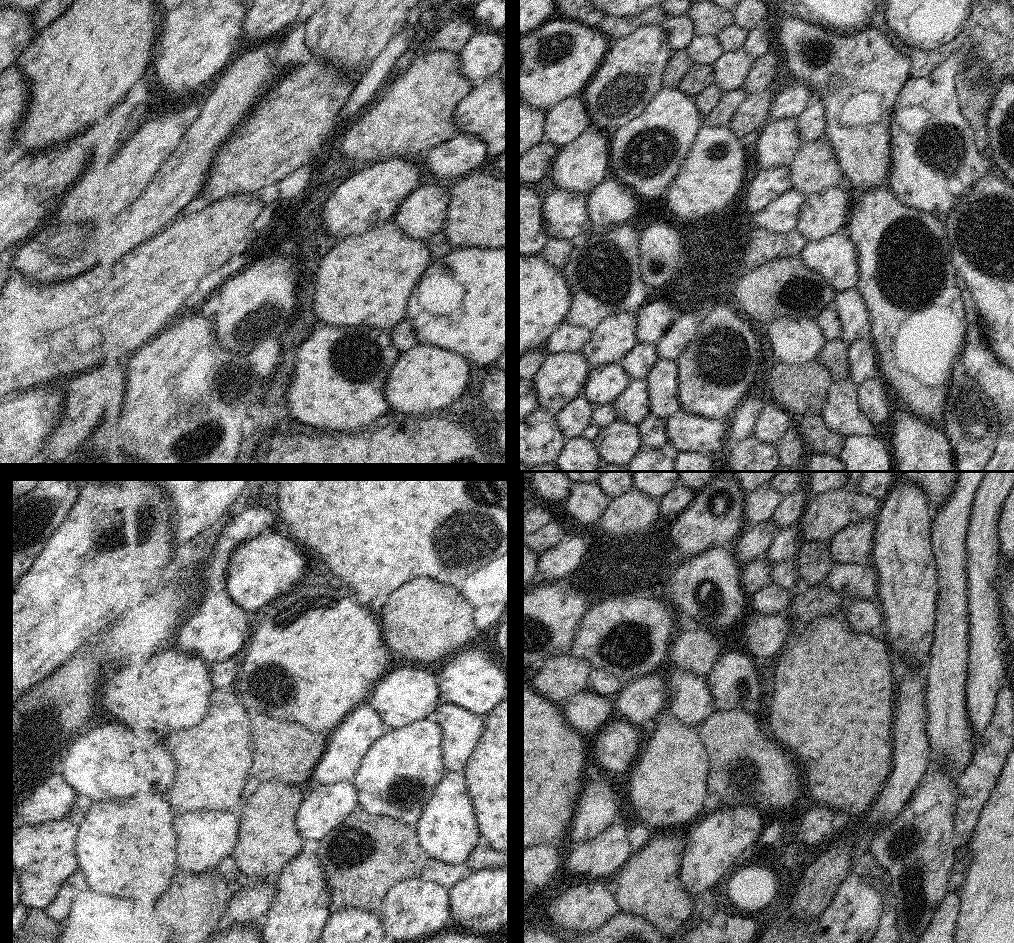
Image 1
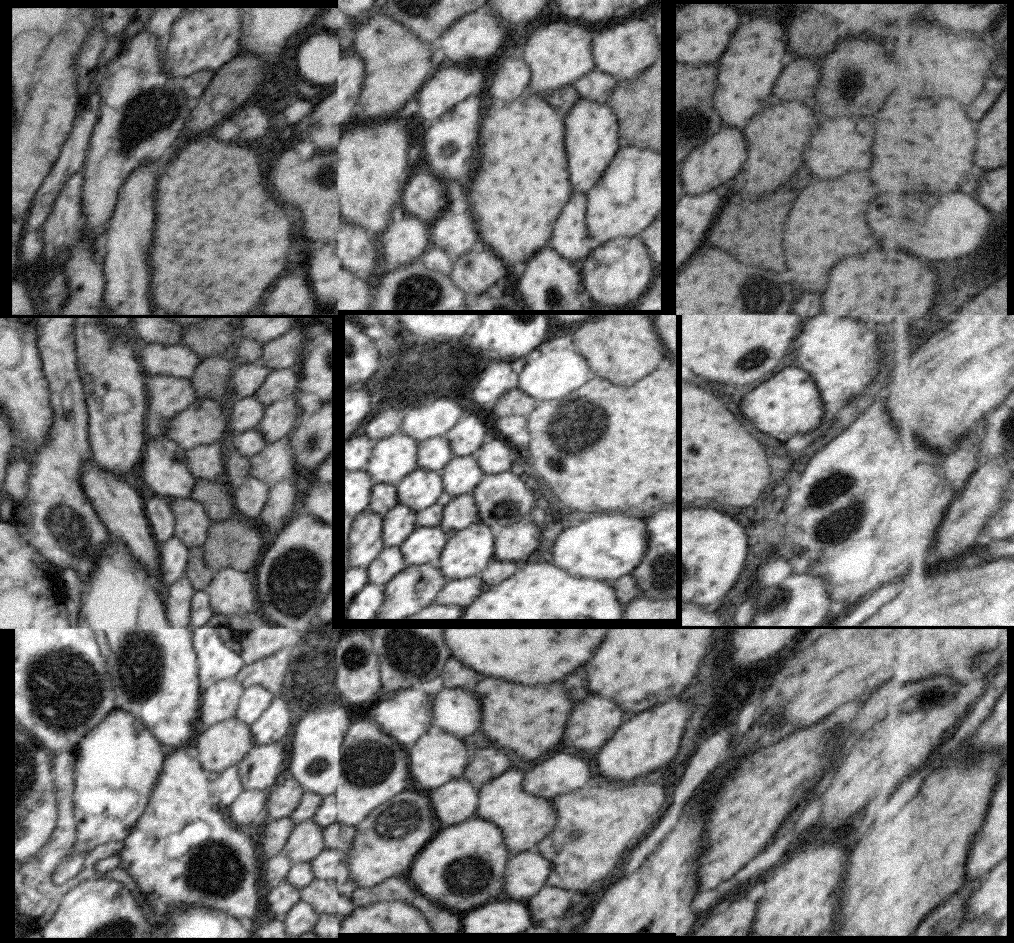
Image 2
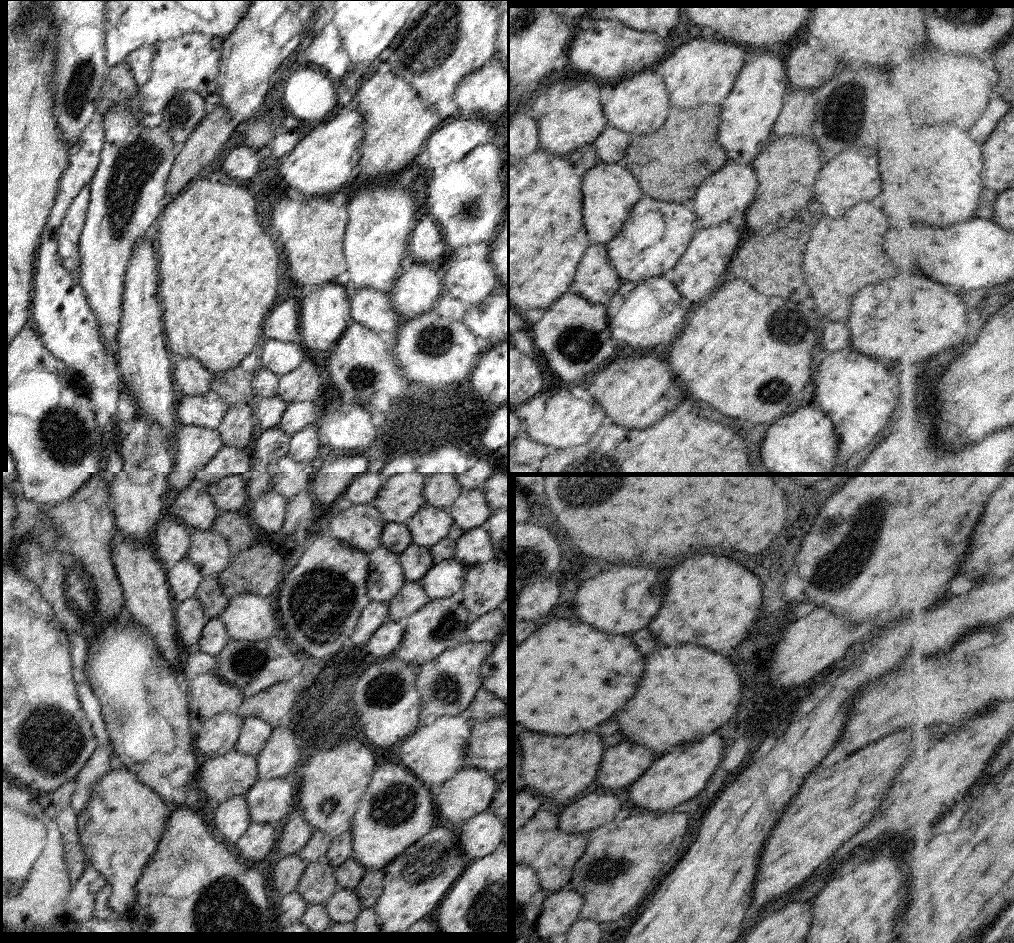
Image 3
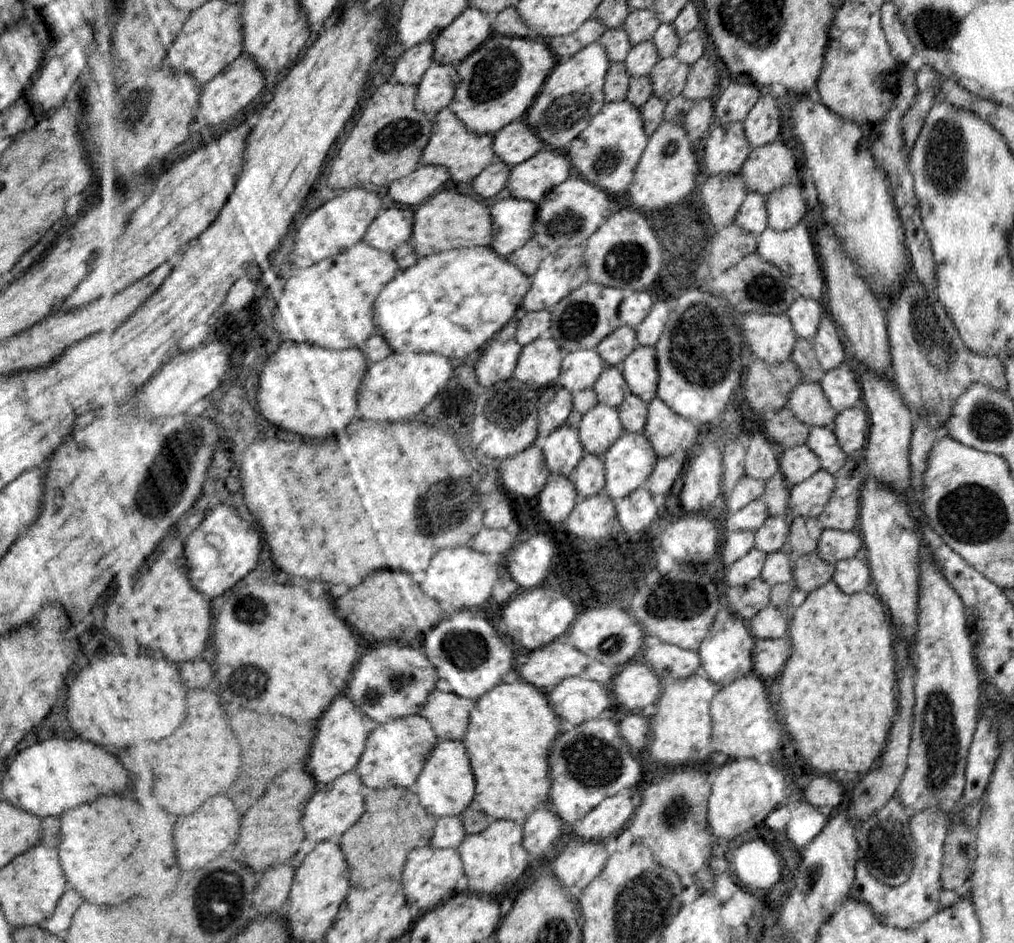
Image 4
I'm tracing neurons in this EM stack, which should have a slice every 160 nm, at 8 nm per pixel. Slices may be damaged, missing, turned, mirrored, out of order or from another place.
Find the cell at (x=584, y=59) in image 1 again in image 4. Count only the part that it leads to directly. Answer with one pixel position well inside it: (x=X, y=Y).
(x=494, y=84)

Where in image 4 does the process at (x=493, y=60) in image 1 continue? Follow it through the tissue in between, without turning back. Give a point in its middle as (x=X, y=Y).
(x=435, y=89)

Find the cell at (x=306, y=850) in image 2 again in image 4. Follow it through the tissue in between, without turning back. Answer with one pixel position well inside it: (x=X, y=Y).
(x=667, y=78)

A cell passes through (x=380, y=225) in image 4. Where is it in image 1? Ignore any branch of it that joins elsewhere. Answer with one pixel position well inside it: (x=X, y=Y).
(x=421, y=215)

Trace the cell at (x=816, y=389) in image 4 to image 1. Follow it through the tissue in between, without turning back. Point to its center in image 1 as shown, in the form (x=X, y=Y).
(x=840, y=412)

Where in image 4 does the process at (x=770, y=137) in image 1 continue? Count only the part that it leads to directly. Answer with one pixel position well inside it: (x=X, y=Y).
(x=725, y=148)

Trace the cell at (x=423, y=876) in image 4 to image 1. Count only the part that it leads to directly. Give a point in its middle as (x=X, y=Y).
(x=414, y=908)

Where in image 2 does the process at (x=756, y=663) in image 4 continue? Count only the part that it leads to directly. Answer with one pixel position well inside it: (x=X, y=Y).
(x=291, y=299)

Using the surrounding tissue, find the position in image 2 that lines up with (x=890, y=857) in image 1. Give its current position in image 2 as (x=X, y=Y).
(x=171, y=86)

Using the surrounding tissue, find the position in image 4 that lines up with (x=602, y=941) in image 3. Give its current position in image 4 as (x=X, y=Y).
(x=400, y=63)

